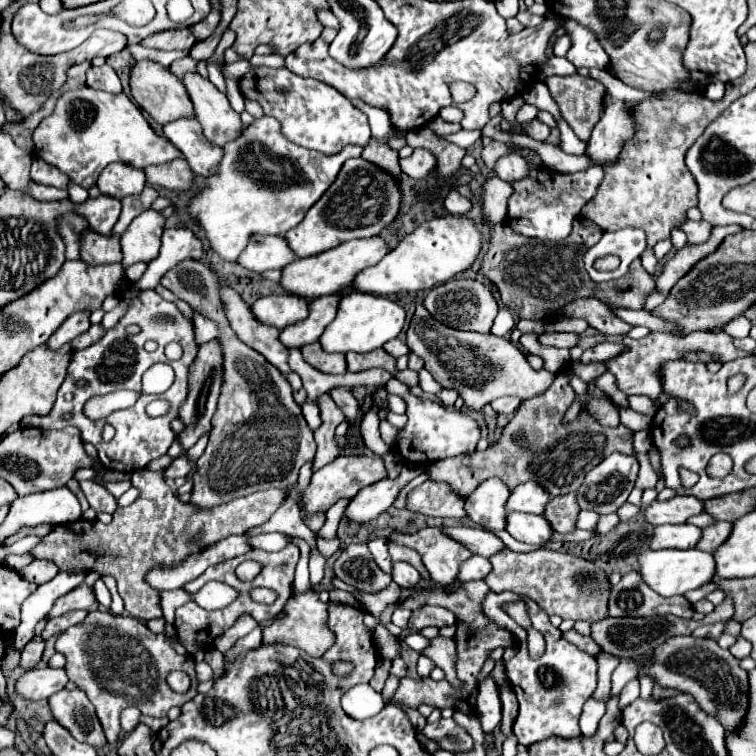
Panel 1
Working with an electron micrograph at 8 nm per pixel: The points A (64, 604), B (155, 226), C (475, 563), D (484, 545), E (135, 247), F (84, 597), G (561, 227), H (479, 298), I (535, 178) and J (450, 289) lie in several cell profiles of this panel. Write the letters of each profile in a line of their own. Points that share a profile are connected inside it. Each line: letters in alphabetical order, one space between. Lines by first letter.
A F
B E
C
D
G I
H J

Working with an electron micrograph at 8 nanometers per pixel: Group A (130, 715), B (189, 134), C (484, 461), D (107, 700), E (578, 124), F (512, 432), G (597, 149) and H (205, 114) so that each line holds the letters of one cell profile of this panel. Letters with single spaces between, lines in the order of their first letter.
A
B
C F
D
E
G
H

